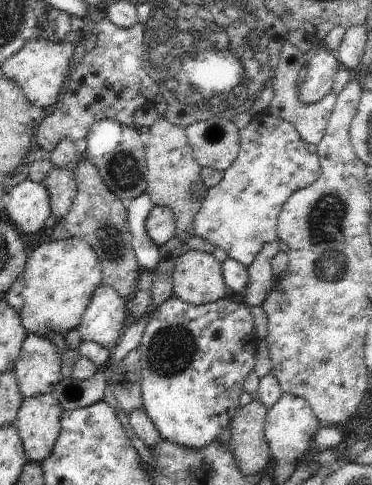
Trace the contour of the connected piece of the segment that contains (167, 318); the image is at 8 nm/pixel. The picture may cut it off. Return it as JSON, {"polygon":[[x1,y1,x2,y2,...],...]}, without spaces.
{"polygon":[[173,296,158,306,149,318,137,349,141,354,142,406,162,439,194,450,215,441,240,409,239,398,244,391,244,379,255,370,255,350,259,343,249,307,231,301,231,297,198,306]]}

